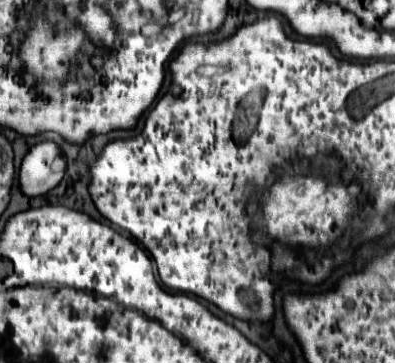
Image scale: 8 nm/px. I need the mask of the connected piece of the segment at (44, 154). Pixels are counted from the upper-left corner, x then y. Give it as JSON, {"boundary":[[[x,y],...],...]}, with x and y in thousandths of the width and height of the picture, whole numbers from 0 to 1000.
{"boundary":[[[104,388],[53,449],[48,510],[63,537],[94,543],[134,521],[165,482],[165,433],[139,388]]]}

